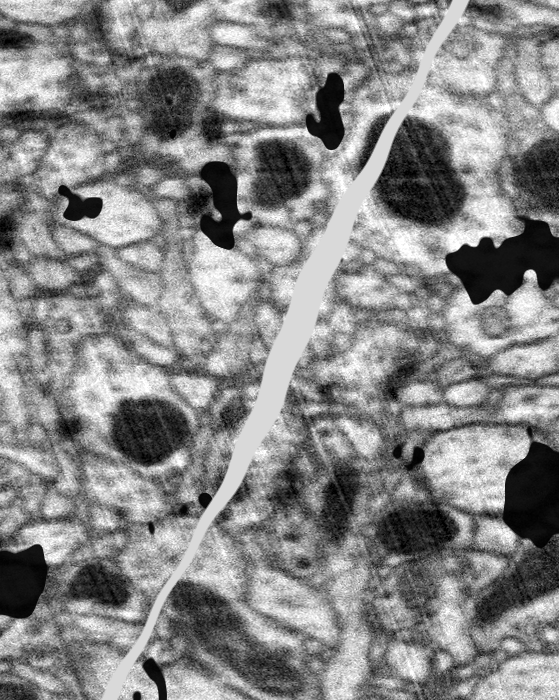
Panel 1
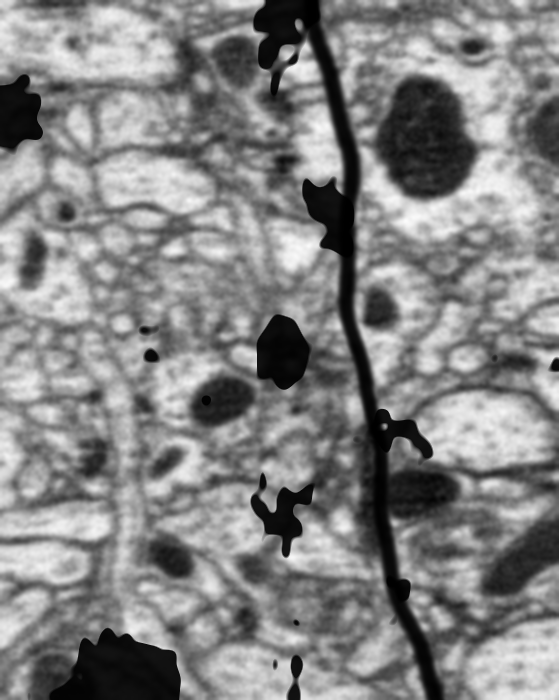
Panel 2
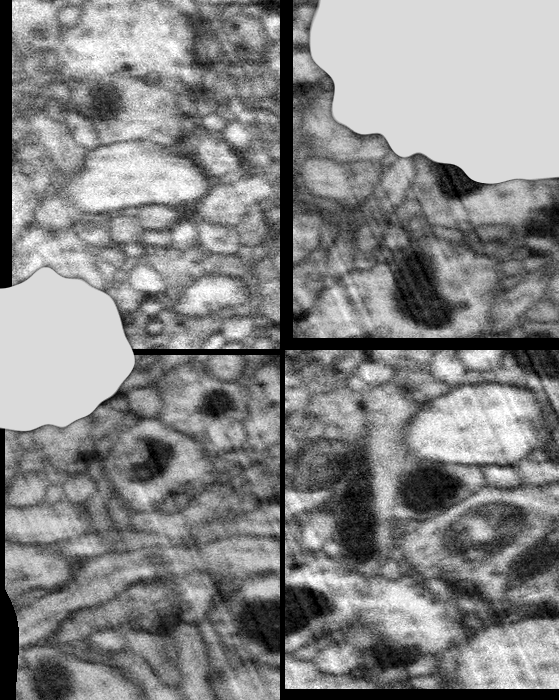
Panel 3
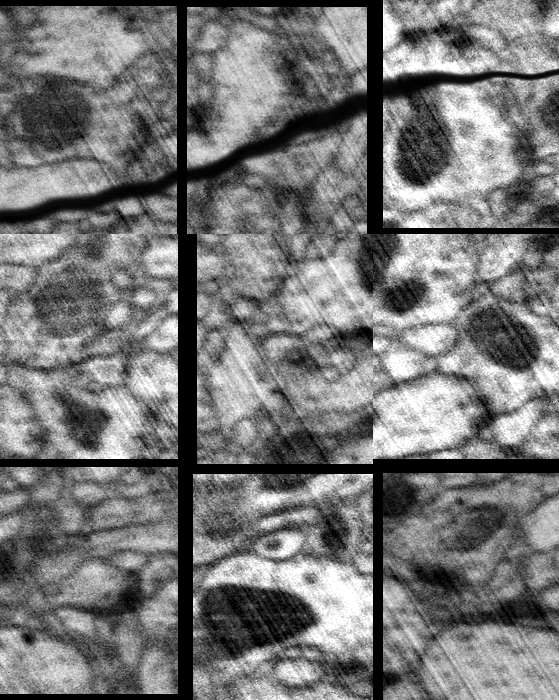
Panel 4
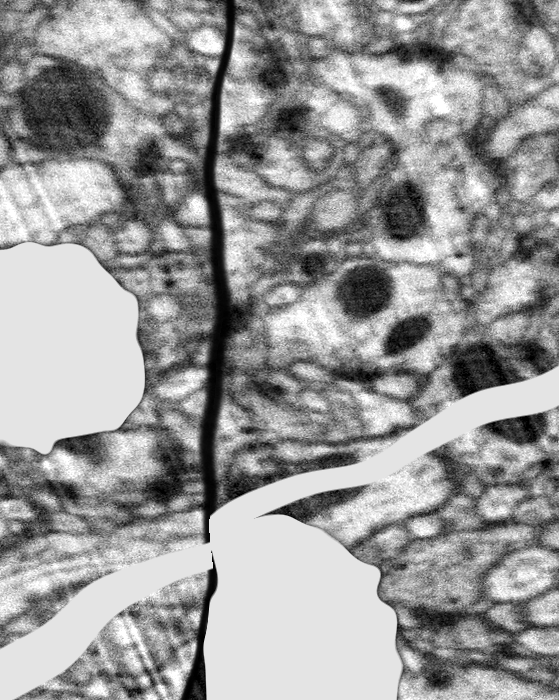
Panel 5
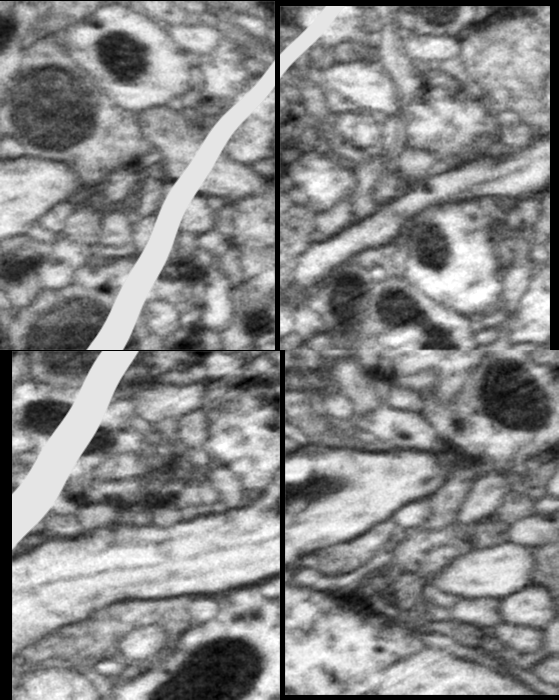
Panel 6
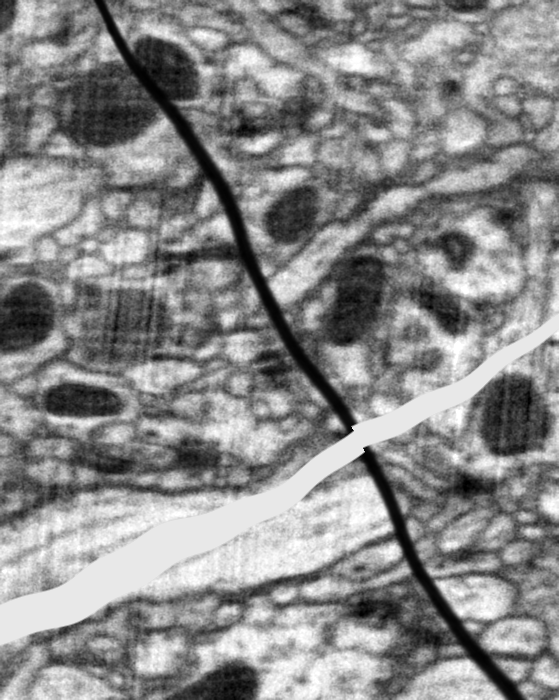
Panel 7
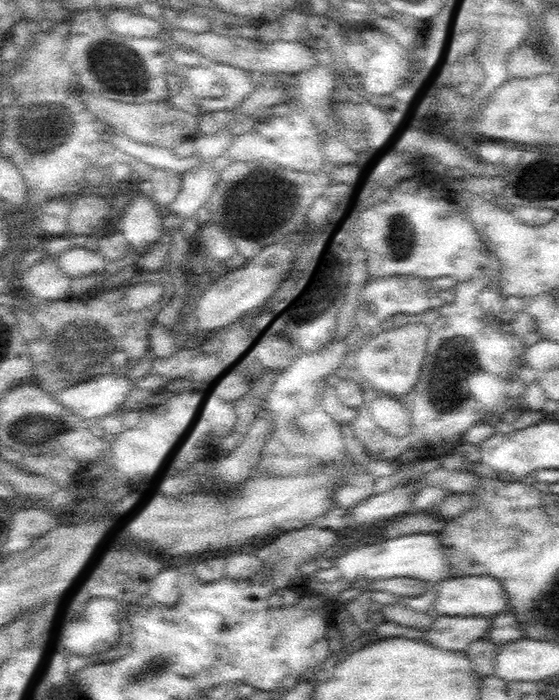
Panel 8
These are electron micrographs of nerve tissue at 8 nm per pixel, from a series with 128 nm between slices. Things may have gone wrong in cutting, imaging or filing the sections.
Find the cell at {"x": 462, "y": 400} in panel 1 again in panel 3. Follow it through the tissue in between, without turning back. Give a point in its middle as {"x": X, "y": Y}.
{"x": 480, "y": 354}

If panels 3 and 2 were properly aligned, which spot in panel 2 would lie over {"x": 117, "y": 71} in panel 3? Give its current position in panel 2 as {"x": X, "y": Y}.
{"x": 105, "y": 77}

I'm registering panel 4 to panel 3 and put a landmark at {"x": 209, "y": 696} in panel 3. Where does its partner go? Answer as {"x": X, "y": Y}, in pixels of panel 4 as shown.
{"x": 170, "y": 674}

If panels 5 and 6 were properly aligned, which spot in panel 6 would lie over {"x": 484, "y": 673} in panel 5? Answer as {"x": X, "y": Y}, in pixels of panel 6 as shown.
{"x": 483, "y": 665}

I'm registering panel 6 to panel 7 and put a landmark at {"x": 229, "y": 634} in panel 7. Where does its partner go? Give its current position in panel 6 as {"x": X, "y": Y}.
{"x": 210, "y": 627}

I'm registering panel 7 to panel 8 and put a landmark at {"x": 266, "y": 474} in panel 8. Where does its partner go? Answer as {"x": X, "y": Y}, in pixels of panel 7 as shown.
{"x": 333, "y": 495}

